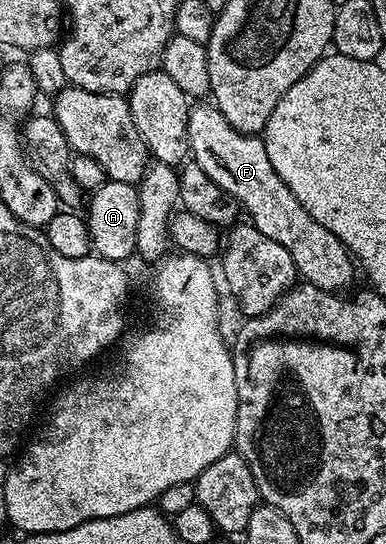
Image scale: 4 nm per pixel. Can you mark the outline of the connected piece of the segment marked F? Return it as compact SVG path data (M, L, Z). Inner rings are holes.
M199 101L187 112L187 149L194 163L201 165L216 185L221 185L225 193L234 197L245 215L247 211L246 218L251 226L288 251L302 282L336 293L348 290L353 264L351 252L340 239L329 233L329 229L325 229L325 225L317 225L317 221L305 213L289 185L277 177L273 161L269 161L269 153L259 135L246 135L233 129L233 125L229 125L210 102Z

